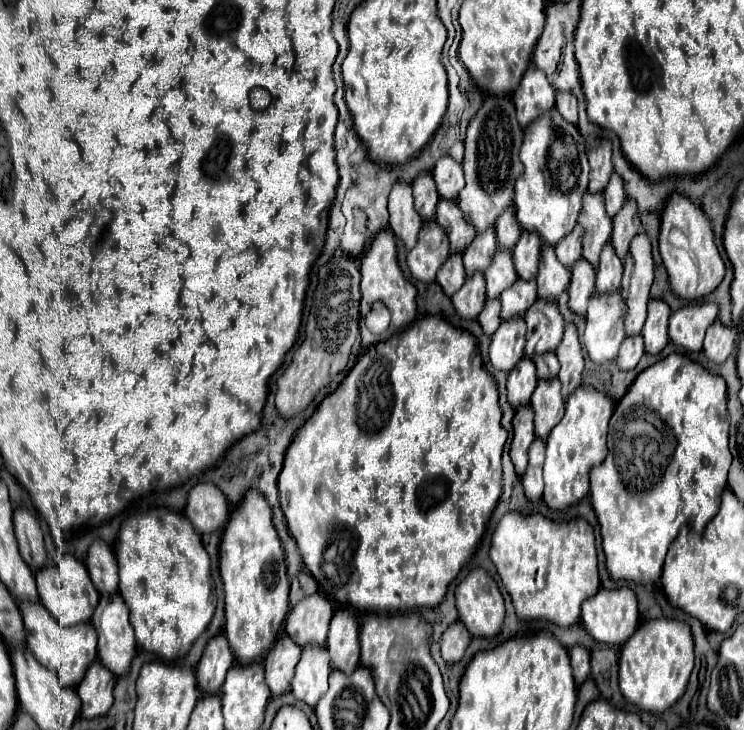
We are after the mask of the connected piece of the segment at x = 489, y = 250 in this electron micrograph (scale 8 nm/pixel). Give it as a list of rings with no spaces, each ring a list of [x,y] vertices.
[[[494,228],[478,232],[478,236],[474,238],[474,242],[464,252],[466,276],[472,276],[474,272],[484,272],[490,266],[496,250],[498,250],[498,246],[496,246]]]

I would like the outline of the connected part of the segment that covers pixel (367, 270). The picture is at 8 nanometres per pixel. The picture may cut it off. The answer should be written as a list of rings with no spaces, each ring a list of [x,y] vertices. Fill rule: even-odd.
[[[382,230],[378,232],[378,236],[374,238],[372,246],[368,248],[368,252],[364,254],[362,262],[360,262],[360,272],[362,272],[362,284],[360,284],[360,290],[362,290],[362,304],[360,304],[360,314],[362,318],[366,316],[366,312],[370,310],[370,306],[374,302],[384,302],[390,312],[392,312],[392,322],[390,326],[386,328],[386,332],[382,334],[372,334],[366,324],[360,324],[360,334],[362,334],[362,346],[370,348],[370,346],[376,346],[378,342],[390,338],[392,334],[396,334],[398,330],[404,330],[408,328],[414,318],[416,318],[416,288],[404,278],[404,272],[400,270],[398,266],[398,260],[396,260],[396,244],[394,244],[394,236],[388,232],[388,230]]]

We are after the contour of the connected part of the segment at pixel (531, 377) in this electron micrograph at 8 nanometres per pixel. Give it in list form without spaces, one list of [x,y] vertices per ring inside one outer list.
[[[522,358],[508,376],[508,404],[512,408],[528,406],[530,396],[536,390],[536,384],[538,384],[538,376],[534,362],[530,358]]]

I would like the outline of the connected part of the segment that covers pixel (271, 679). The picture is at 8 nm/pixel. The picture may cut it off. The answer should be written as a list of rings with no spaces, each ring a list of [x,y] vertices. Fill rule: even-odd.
[[[282,634],[276,642],[276,646],[268,652],[264,660],[266,668],[266,684],[270,686],[272,698],[278,698],[290,690],[290,682],[294,676],[294,668],[300,660],[302,648],[288,638],[288,634]]]

